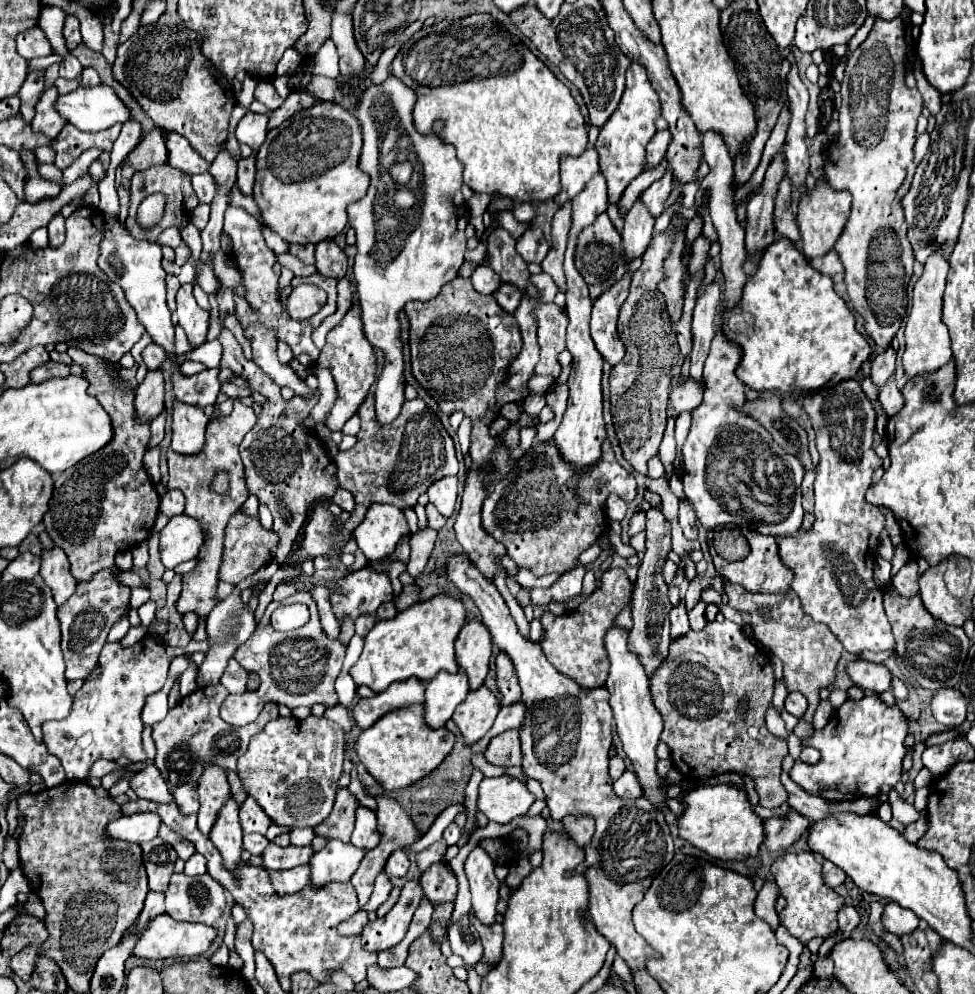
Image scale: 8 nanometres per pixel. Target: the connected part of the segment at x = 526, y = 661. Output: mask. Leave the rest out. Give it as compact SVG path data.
M464 554L452 556L448 560L448 576L458 586L460 592L474 598L484 624L488 624L492 632L494 644L510 656L516 668L520 688L522 688L522 704L526 708L524 724L520 728L522 752L524 752L522 768L528 774L528 778L540 780L551 818L561 821L567 815L588 814L596 820L596 834L592 842L584 848L586 860L580 866L580 870L586 872L588 886L590 886L590 916L596 930L604 934L606 940L610 940L610 944L624 958L628 968L632 972L640 972L646 966L646 958L656 956L656 952L652 952L652 946L648 946L646 940L634 930L632 910L644 898L644 892L652 884L652 878L656 876L656 872L660 872L660 868L664 868L664 864L674 858L674 844L672 844L672 836L662 812L656 812L656 808L652 808L652 804L648 804L648 800L644 798L620 800L612 790L612 778L608 776L608 750L612 744L612 710L608 706L608 690L604 686L590 688L590 690L582 688L580 684L572 682L568 676L558 672L548 662L542 648L518 632L516 622L512 620L510 610L504 598L500 596L500 592L496 590L496 586L488 582L480 574L480 570L470 564L470 560Z

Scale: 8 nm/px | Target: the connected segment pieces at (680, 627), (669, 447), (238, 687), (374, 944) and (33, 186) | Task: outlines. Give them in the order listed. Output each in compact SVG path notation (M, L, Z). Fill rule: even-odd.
M680 600L680 604L678 604L676 608L672 608L672 610L670 610L670 628L672 628L672 638L682 636L684 632L688 632L688 630L690 630L684 600Z
M670 416L668 418L668 426L666 426L666 432L664 432L664 438L662 438L662 444L660 444L660 458L664 462L664 468L666 468L666 478L672 476L672 462L676 458L676 442L674 442L674 418Z
M234 658L228 660L228 666L226 666L226 672L224 676L220 678L220 684L230 692L230 694L244 694L248 692L248 680L250 680L250 674L246 668L242 668L240 664L236 664Z
M408 880L400 892L400 900L394 904L394 908L380 918L378 922L368 922L362 932L364 948L370 952L380 952L384 948L392 948L392 944L398 944L404 934L408 932L410 920L414 916L414 910L418 908L420 900L424 898L424 892L416 880Z
M22 152L20 154L26 168L28 168L28 184L26 184L26 202L38 202L44 196L56 196L60 190L60 184L54 180L46 180L36 172L36 164L34 164L34 154L32 152Z

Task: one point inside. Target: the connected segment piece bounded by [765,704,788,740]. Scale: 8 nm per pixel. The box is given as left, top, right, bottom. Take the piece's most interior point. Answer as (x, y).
(774, 723)

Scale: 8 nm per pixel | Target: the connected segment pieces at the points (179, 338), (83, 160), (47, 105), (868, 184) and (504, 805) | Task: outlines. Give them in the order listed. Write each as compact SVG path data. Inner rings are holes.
M180 324L174 326L174 346L176 346L176 354L184 354L184 352L190 350L190 348L188 348L186 334L184 334L184 330L180 328Z
M96 148L82 152L66 170L62 170L62 180L64 180L64 184L68 184L68 182L76 180L78 176L82 176L82 174L88 170L90 162L96 160L98 156L100 156L100 150L96 150Z
M50 86L44 90L44 94L40 96L38 104L36 104L36 116L32 120L32 126L38 130L38 132L44 132L46 136L56 136L66 120L60 116L60 112L56 110L56 100L58 100L58 88L56 86Z
M878 18L868 34L868 38L850 54L848 62L846 62L846 70L844 70L844 80L842 80L842 106L840 106L840 136L838 140L834 140L826 152L826 164L824 164L824 176L828 180L828 184L834 188L834 190L848 190L852 194L852 210L850 210L850 218L848 218L848 224L840 236L840 240L836 242L834 250L838 252L844 268L846 268L846 276L848 276L848 300L852 304L852 308L864 318L864 326L866 326L866 334L874 340L874 344L878 344L880 348L888 348L890 346L890 340L894 338L894 334L898 332L900 328L900 322L906 314L906 286L912 278L912 264L914 264L914 250L912 250L912 244L908 242L908 236L906 236L906 218L904 218L904 208L902 208L902 198L904 194L908 192L910 184L912 184L912 176L914 176L914 152L912 152L912 146L916 142L916 122L918 122L918 116L922 114L922 108L924 108L924 98L920 96L918 88L908 88L906 82L904 82L904 76L906 76L906 36L904 36L904 22L902 18L894 18L894 20L882 20Z
M512 776L484 778L478 792L478 810L488 816L488 820L498 824L508 824L518 816L526 816L528 808L534 804L534 794L526 788L526 782Z

